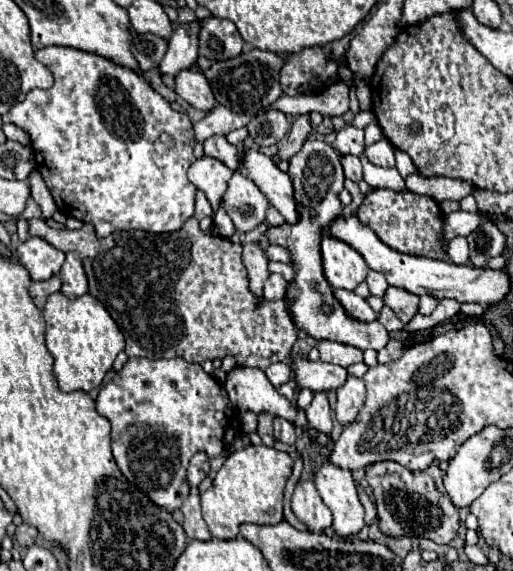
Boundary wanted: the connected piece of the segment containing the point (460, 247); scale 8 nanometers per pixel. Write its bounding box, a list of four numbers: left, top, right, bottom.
[447,236,469,264]

